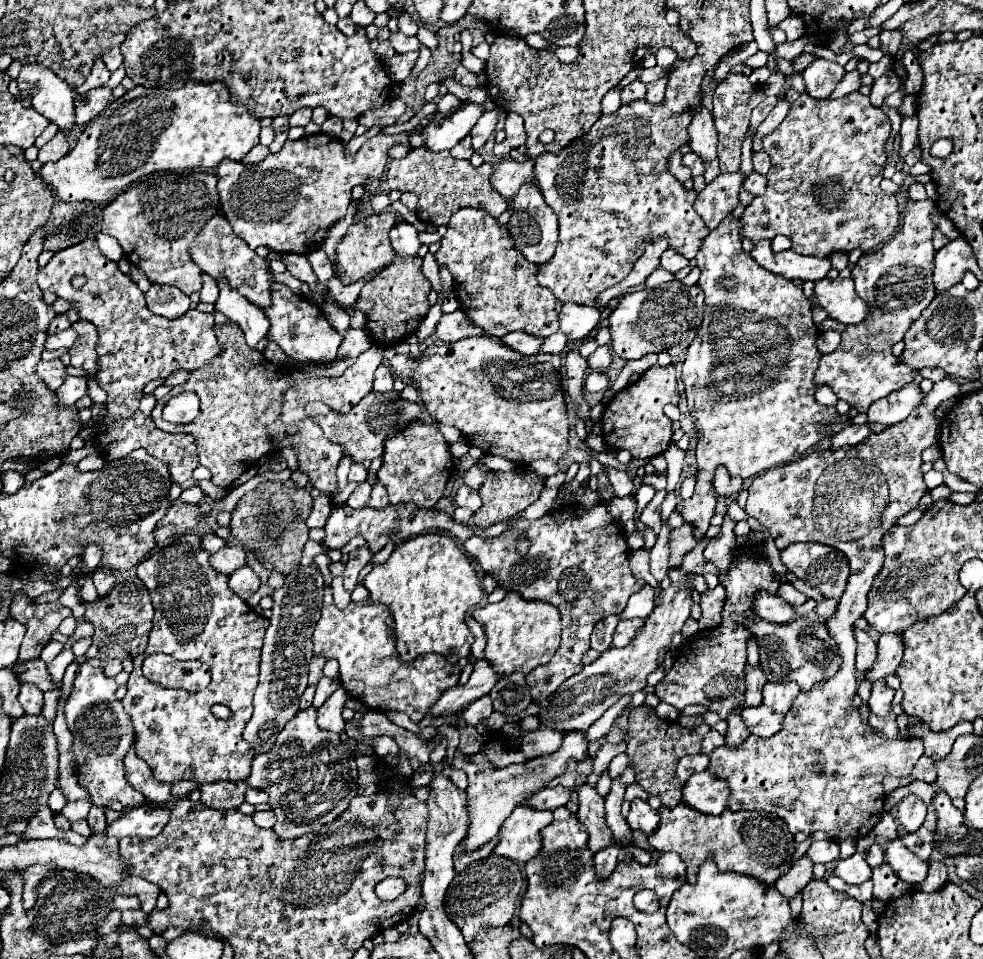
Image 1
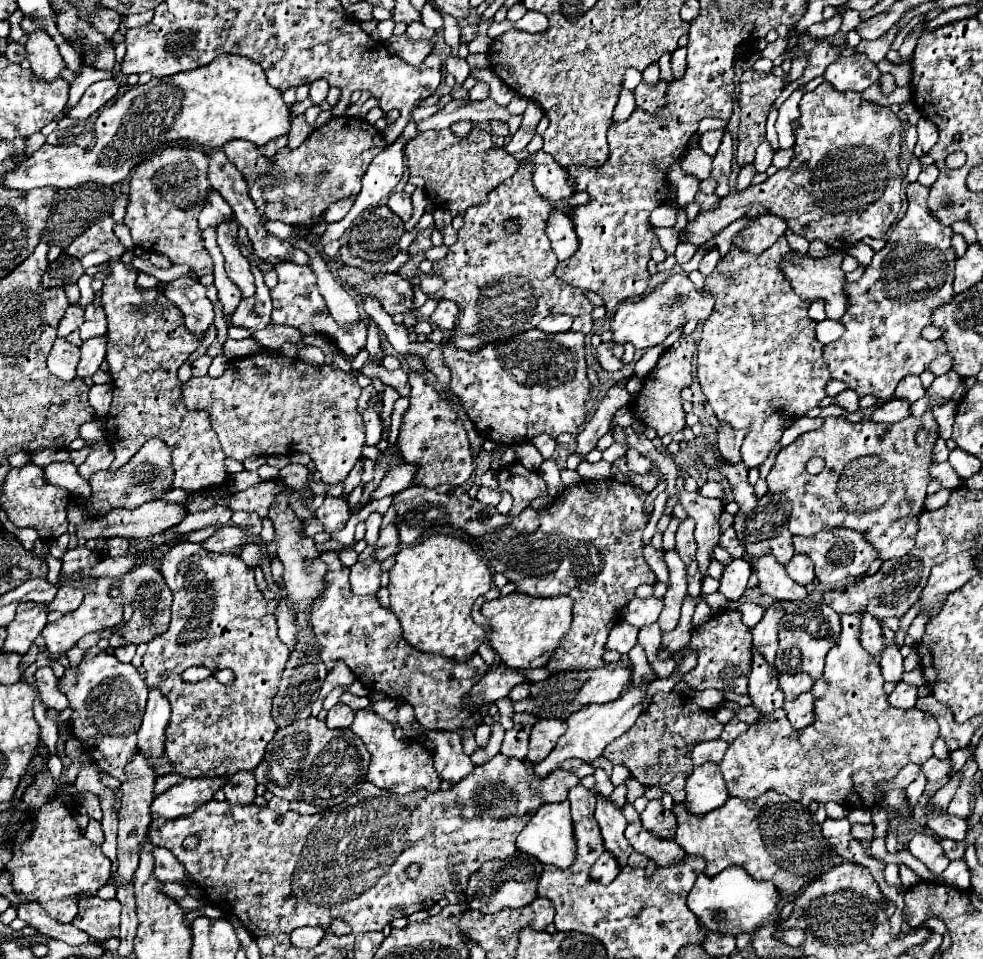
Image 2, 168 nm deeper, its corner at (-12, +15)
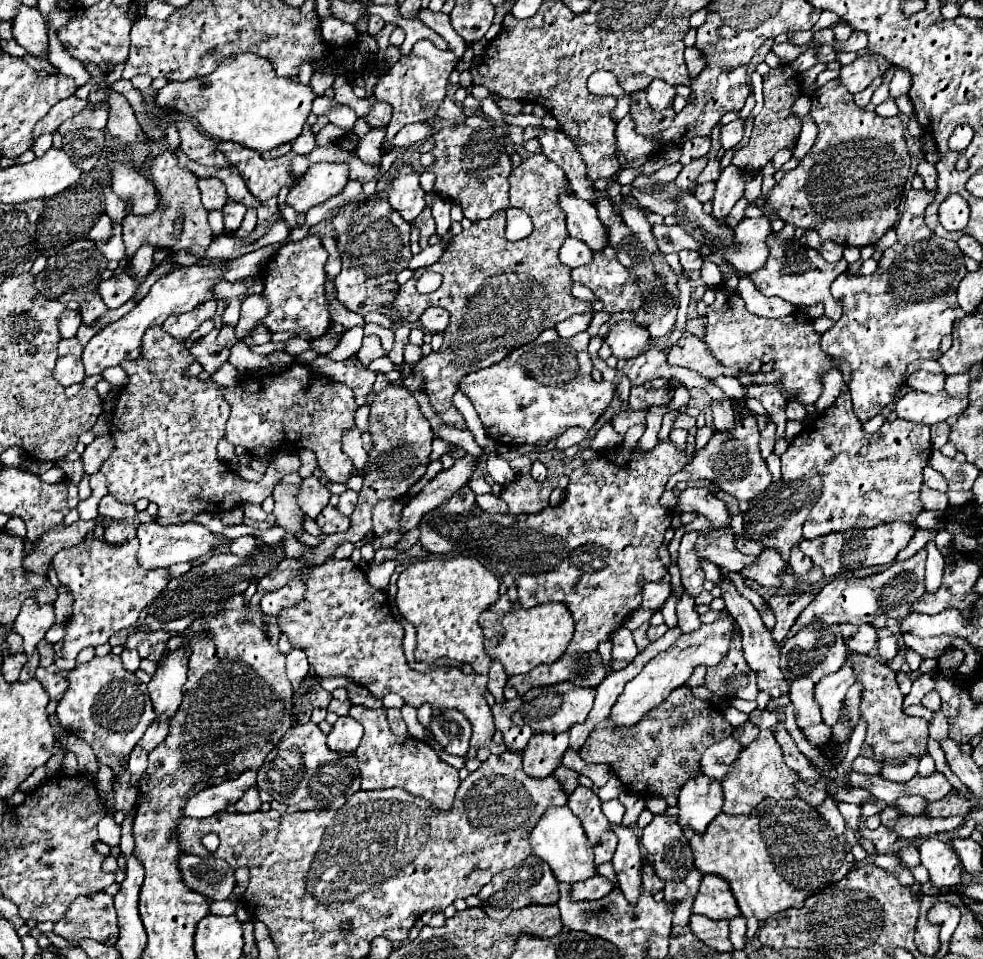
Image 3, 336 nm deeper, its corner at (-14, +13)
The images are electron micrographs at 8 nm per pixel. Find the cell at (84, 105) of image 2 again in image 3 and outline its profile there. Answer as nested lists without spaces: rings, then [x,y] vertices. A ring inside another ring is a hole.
[[[99,107],[99,109],[87,109],[87,111],[77,113],[75,117],[67,119],[65,123],[61,123],[57,131],[61,135],[67,135],[67,133],[79,131],[79,129],[105,129],[107,119],[109,119],[109,113],[103,107]]]

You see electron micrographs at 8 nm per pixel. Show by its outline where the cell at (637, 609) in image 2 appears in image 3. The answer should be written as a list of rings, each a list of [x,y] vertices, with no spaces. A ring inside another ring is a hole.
[[[665,581],[647,583],[643,587],[643,603],[641,603],[641,607],[657,611],[665,603],[665,599],[669,597],[669,593],[671,593],[671,587]]]

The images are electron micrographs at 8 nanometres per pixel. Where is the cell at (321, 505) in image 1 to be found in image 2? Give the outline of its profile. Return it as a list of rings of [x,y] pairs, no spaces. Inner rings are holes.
[[[327,495],[323,505],[317,509],[315,515],[323,523],[327,533],[335,533],[335,531],[345,527],[347,519],[351,517],[351,511],[349,511],[349,505],[347,505],[345,497],[331,497],[331,495]]]

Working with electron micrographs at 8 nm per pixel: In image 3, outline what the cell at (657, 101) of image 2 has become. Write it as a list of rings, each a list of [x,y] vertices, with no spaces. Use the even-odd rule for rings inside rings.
[[[645,91],[641,93],[631,93],[631,117],[635,121],[635,131],[639,135],[657,135],[663,129],[667,129],[675,117],[673,109],[663,109],[663,111],[651,111],[651,107],[647,107],[647,99],[645,99]]]

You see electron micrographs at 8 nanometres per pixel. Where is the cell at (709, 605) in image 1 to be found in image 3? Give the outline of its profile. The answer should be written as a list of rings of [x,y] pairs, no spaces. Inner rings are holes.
[[[773,547],[765,549],[765,553],[757,561],[759,565],[753,565],[743,571],[745,577],[753,577],[763,587],[779,587],[779,575],[789,571],[789,563],[781,557],[781,553]]]

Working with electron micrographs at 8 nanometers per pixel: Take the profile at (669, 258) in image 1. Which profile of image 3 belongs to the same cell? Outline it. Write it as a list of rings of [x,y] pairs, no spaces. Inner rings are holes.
[[[679,251],[679,257],[685,271],[697,271],[703,265],[703,259],[699,257],[697,251]]]

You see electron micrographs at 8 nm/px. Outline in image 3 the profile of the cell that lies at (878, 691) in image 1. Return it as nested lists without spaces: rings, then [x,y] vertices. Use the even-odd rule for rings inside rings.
[[[877,629],[877,651],[885,661],[891,661],[897,655],[897,637],[887,629]]]

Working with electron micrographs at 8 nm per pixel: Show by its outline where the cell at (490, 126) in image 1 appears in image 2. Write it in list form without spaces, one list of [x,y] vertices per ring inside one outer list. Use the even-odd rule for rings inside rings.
[[[515,95],[515,97],[513,97],[513,101],[511,101],[505,109],[507,109],[507,113],[509,113],[509,115],[521,115],[521,113],[527,109],[527,103],[529,103],[529,99]]]

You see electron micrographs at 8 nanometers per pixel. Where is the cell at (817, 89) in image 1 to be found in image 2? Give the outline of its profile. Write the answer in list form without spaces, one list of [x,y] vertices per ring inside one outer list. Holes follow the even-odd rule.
[[[855,53],[851,57],[841,57],[833,61],[823,77],[837,89],[837,91],[865,91],[871,83],[879,79],[879,69],[873,61],[867,59],[863,53]]]

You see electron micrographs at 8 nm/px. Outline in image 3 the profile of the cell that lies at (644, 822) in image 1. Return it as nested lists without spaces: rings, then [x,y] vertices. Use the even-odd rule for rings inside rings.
[[[655,815],[643,829],[641,843],[645,847],[645,859],[653,865],[661,881],[683,881],[695,869],[689,841],[675,823],[675,817]]]

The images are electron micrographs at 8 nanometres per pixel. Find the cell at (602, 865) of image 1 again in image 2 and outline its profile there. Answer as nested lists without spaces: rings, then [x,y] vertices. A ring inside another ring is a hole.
[[[603,853],[599,859],[597,859],[597,863],[593,865],[593,869],[591,869],[591,877],[595,879],[595,881],[599,881],[599,883],[603,883],[603,885],[607,885],[607,883],[611,883],[617,875],[619,875],[619,863],[617,863],[617,859],[613,857],[613,853]]]

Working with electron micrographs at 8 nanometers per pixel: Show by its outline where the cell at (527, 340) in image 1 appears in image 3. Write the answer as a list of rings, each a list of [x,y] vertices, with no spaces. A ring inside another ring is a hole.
[[[589,311],[589,313],[581,313],[581,315],[571,315],[569,319],[557,323],[555,329],[557,329],[559,335],[563,335],[563,337],[573,337],[573,335],[577,335],[577,333],[581,333],[581,331],[587,331],[591,319],[593,319],[593,313],[591,313],[591,311]]]

